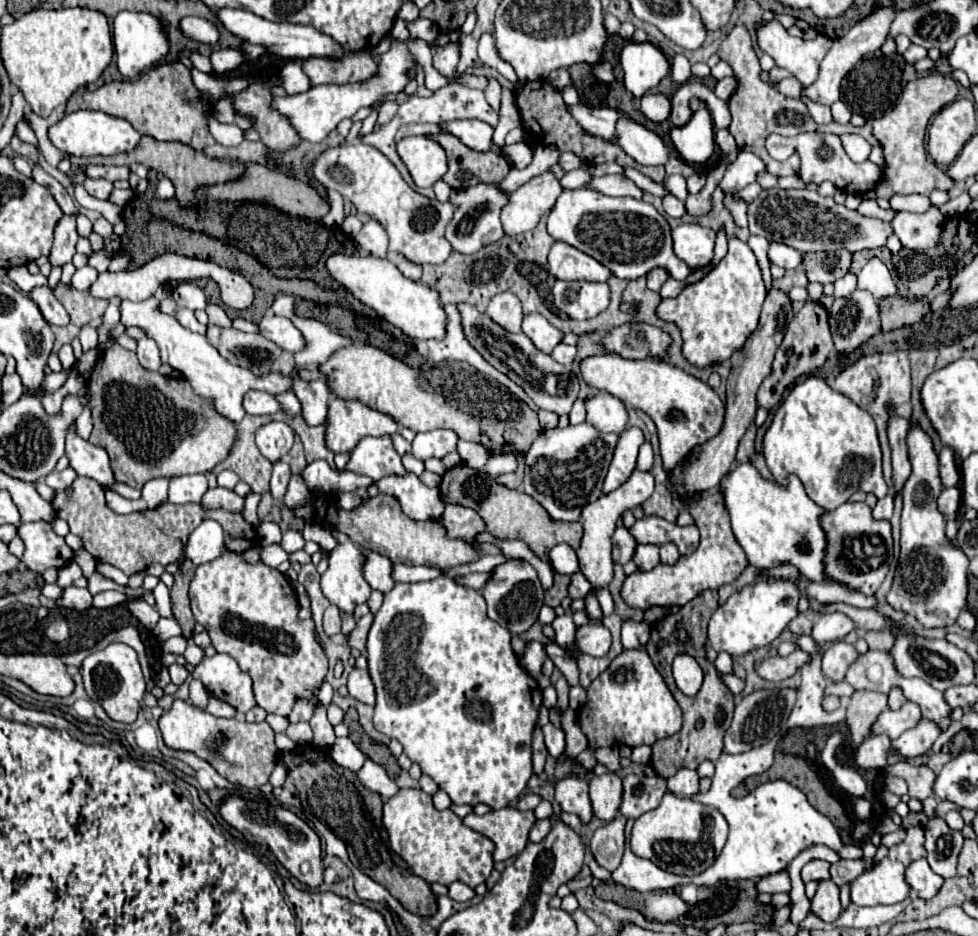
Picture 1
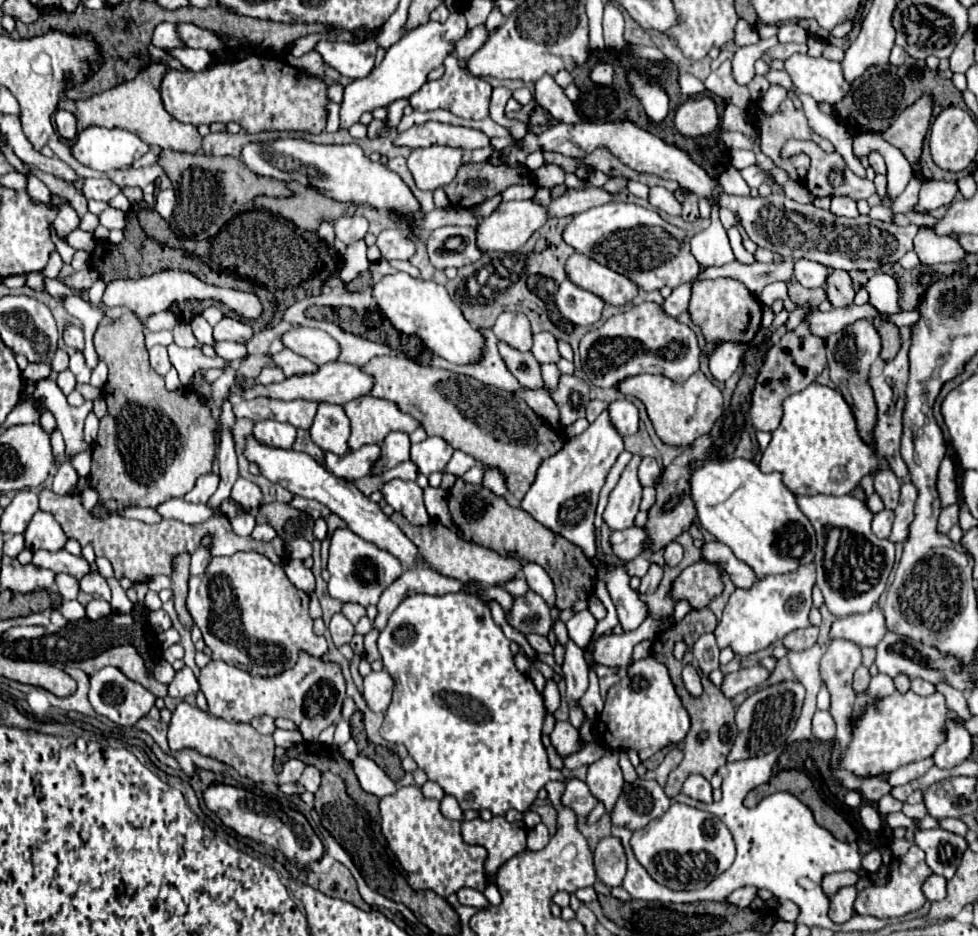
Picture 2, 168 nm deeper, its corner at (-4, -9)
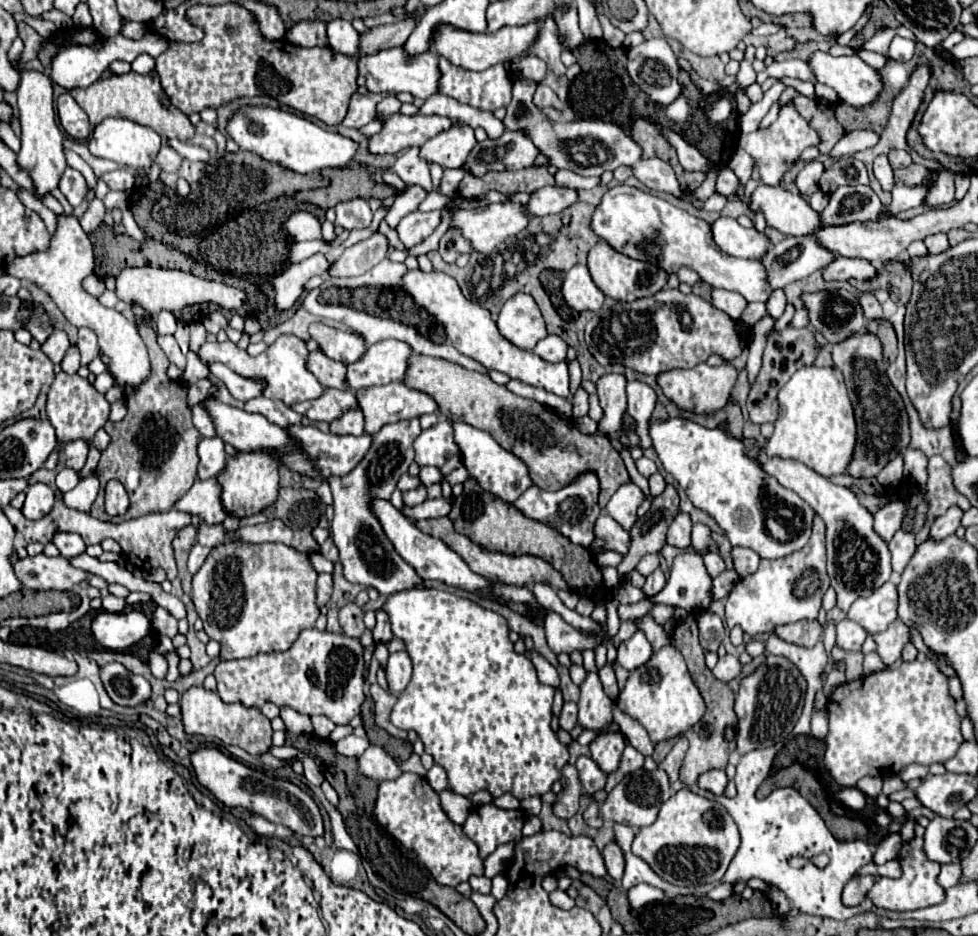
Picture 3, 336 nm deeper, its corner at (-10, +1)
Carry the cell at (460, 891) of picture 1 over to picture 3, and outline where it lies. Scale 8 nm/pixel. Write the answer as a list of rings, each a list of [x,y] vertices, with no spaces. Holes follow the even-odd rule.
[[[471,876],[469,884],[471,884],[471,888],[475,892],[481,892],[481,894],[489,894],[491,892],[491,880],[485,878],[485,876]]]

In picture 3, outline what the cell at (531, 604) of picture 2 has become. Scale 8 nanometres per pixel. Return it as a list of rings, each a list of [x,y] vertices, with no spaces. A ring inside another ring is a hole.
[[[551,610],[545,612],[545,636],[547,636],[549,648],[551,648],[555,654],[561,654],[561,652],[567,652],[567,654],[569,654],[569,652],[573,652],[573,650],[583,650],[583,648],[593,650],[601,640],[607,640],[607,638],[601,638],[601,636],[585,636],[585,634],[577,632],[573,626],[569,626],[569,624],[561,618],[561,614],[551,612]]]

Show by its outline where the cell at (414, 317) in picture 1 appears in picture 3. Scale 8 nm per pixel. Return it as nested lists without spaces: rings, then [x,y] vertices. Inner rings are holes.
[[[417,268],[417,270],[409,270],[403,276],[401,288],[405,294],[409,294],[413,298],[413,302],[417,306],[425,308],[445,328],[447,340],[461,354],[481,362],[489,370],[499,370],[503,374],[509,374],[511,378],[523,380],[525,384],[545,388],[563,398],[569,396],[567,362],[551,364],[551,362],[539,358],[537,354],[533,354],[531,350],[521,350],[515,344],[511,344],[505,336],[501,336],[491,314],[485,308],[481,308],[479,304],[473,304],[471,300],[467,300],[451,276],[447,276],[443,272],[423,272]]]

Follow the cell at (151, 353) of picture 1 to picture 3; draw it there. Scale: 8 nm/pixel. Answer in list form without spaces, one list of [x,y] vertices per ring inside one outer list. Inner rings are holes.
[[[157,336],[157,342],[161,346],[161,350],[165,352],[165,356],[169,358],[171,364],[177,364],[179,368],[185,368],[185,356],[179,350],[179,344],[173,336]]]

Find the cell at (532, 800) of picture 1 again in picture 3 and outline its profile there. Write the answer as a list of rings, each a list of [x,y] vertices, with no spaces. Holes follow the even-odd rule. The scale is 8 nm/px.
[[[503,794],[501,798],[493,798],[493,804],[495,804],[497,808],[505,808],[505,810],[515,810],[515,808],[519,808],[519,800],[517,800],[515,796],[511,796],[511,794]]]

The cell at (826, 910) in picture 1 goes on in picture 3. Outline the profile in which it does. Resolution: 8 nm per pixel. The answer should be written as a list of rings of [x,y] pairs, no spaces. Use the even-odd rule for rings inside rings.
[[[853,876],[843,888],[843,904],[845,906],[861,904],[873,884],[875,884],[875,876]]]

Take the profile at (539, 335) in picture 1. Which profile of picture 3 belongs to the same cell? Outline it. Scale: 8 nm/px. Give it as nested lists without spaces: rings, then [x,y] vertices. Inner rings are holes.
[[[549,334],[549,336],[545,336],[543,340],[537,342],[533,352],[537,356],[541,356],[543,360],[547,360],[547,362],[561,362],[567,356],[567,344],[561,336]]]

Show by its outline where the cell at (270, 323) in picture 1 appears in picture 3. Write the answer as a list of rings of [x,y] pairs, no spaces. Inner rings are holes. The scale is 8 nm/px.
[[[311,324],[309,334],[319,344],[325,356],[329,356],[331,360],[339,360],[343,364],[355,362],[355,358],[359,358],[359,354],[363,354],[365,350],[363,340],[357,334],[343,332],[325,324]]]

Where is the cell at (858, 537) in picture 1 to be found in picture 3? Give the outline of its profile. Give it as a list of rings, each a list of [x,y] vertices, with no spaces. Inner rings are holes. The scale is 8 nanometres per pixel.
[[[743,438],[743,444],[747,446],[753,458],[759,458],[759,462],[763,462],[763,470],[767,470],[767,474],[775,476],[781,486],[793,490],[825,522],[827,526],[827,534],[825,534],[827,536],[827,574],[831,580],[831,588],[835,588],[837,592],[839,610],[847,612],[849,606],[855,602],[855,598],[871,596],[877,588],[881,588],[889,580],[891,576],[889,542],[883,540],[873,530],[873,514],[861,504],[855,492],[851,492],[845,486],[833,484],[829,478],[815,474],[811,468],[799,462],[767,458],[765,452],[757,448],[755,440]]]

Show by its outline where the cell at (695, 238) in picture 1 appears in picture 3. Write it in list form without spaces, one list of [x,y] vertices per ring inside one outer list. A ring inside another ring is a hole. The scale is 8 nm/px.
[[[719,218],[711,224],[715,244],[729,256],[759,260],[769,246],[769,238],[755,228],[743,228],[733,218]]]

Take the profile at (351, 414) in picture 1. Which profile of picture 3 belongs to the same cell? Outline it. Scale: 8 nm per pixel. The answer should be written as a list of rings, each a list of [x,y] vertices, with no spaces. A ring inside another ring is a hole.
[[[389,382],[385,386],[369,386],[367,390],[359,390],[357,402],[365,416],[365,432],[371,436],[385,424],[437,412],[433,398],[419,390],[407,388],[403,382]]]

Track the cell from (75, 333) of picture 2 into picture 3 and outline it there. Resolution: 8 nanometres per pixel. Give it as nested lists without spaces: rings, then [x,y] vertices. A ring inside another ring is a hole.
[[[79,328],[79,340],[77,340],[81,356],[81,366],[87,366],[93,358],[99,356],[99,346],[97,346],[97,336],[89,328]]]

